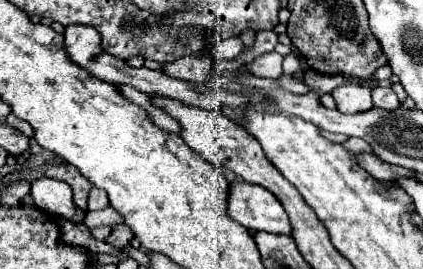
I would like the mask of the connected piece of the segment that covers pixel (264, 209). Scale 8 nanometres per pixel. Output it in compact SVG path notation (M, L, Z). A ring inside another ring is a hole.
M235 181L229 187L229 215L251 231L291 235L291 221L281 201L261 185Z

